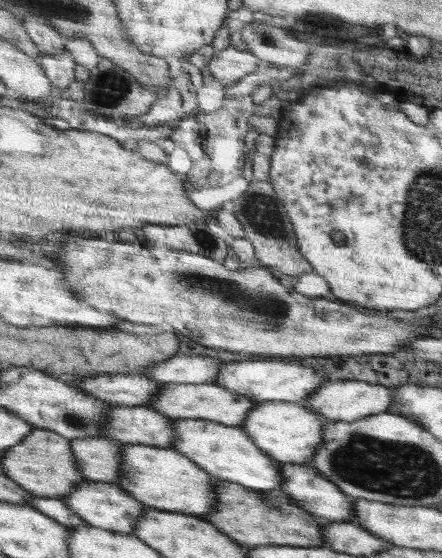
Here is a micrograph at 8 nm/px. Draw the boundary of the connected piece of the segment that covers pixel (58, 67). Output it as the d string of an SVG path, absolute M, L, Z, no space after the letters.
M65 48L56 55L38 56L38 60L44 65L46 73L54 81L56 87L68 90L68 86L76 80L78 61L76 57L72 57L72 51Z

